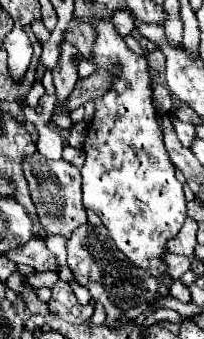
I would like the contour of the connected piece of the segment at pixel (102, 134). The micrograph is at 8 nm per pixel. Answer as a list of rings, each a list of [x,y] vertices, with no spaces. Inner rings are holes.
[[[93,18],[91,26],[97,32],[91,62],[97,70],[109,70],[113,82],[105,96],[93,100],[93,129],[88,132],[83,145],[83,206],[101,218],[115,246],[129,262],[161,280],[169,272],[163,262],[167,240],[177,236],[187,218],[183,186],[175,178],[175,166],[163,144],[163,130],[157,108],[153,106],[145,58],[141,62],[141,58],[127,48],[111,20]]]

